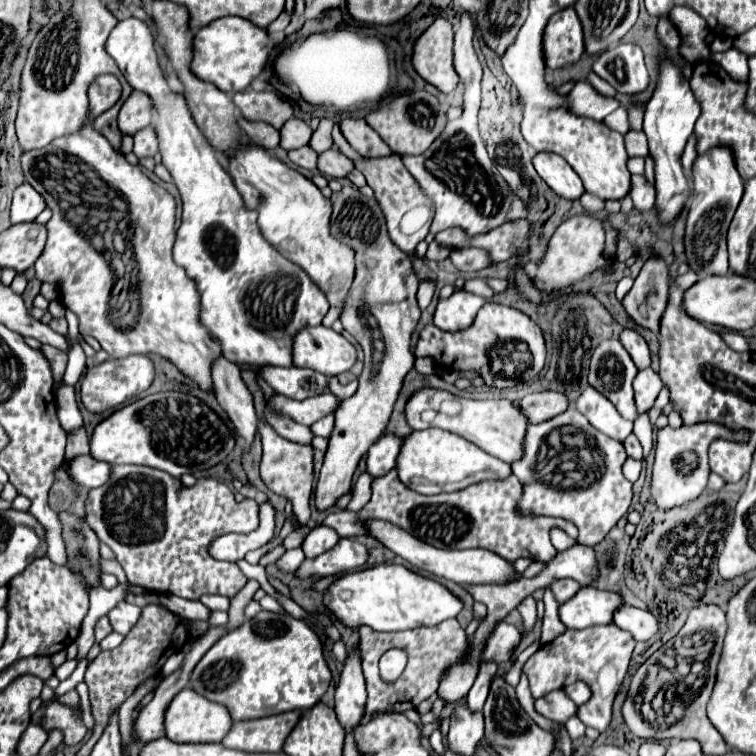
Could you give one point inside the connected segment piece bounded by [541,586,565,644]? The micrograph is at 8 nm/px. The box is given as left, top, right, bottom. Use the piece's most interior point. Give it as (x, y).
(552, 626)

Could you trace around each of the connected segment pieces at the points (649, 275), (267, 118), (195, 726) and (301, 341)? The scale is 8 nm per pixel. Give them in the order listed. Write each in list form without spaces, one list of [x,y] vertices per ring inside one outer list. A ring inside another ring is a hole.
[[[649,258],[639,276],[635,278],[633,288],[625,294],[623,306],[627,314],[643,328],[659,332],[659,320],[667,308],[669,298],[669,270],[667,264],[659,258]]]
[[[271,90],[237,92],[233,102],[241,110],[243,118],[255,120],[255,122],[267,122],[273,128],[281,128],[293,116],[291,102],[283,100],[277,92],[271,92]]]
[[[191,688],[181,690],[165,712],[165,732],[167,738],[175,742],[221,742],[223,736],[229,734],[231,726],[233,720],[225,706],[197,696],[197,692],[193,692]]]
[[[303,328],[293,340],[293,364],[297,368],[311,368],[325,376],[339,376],[349,372],[355,362],[355,346],[331,328]]]

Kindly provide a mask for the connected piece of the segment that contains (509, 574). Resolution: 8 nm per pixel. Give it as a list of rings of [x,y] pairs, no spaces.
[[[369,522],[369,532],[373,538],[377,538],[383,546],[399,554],[401,558],[409,560],[411,564],[419,566],[421,570],[427,570],[435,576],[443,576],[447,580],[459,582],[459,584],[509,584],[521,578],[521,574],[515,570],[513,562],[497,556],[495,552],[483,550],[483,548],[469,548],[469,550],[453,550],[453,548],[435,548],[419,538],[411,536],[409,532],[391,526],[387,522]]]

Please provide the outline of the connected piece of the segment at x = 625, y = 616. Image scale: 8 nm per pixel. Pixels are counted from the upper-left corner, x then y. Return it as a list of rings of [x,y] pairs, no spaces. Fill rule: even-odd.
[[[627,604],[615,612],[615,624],[631,632],[637,642],[647,642],[659,632],[659,622],[649,610],[641,610]]]

